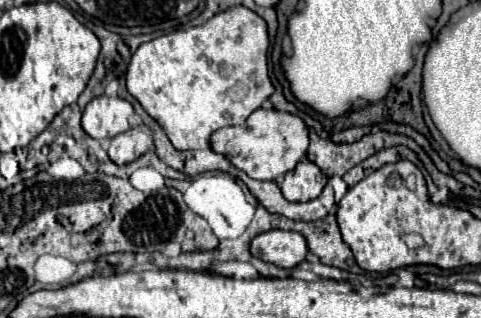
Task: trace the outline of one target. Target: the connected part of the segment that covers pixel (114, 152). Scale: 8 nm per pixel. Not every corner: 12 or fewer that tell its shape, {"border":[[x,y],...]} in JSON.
{"border":[[140,124],[112,138],[108,156],[128,164],[154,146],[152,132]]}

